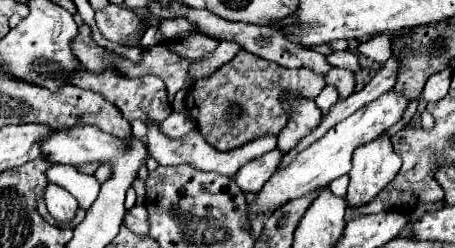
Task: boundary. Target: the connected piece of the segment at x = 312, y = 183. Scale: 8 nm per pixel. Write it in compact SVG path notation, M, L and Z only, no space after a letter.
M391 90L391 92L385 92L383 96L379 96L379 100L373 100L371 104L359 108L359 112L351 114L347 120L341 120L339 124L335 124L323 138L313 142L303 152L299 152L287 168L275 172L265 182L265 186L255 194L255 200L247 206L247 218L243 220L243 228L251 230L251 220L255 216L271 214L277 208L281 208L283 204L287 204L289 200L301 198L301 196L309 194L311 190L323 188L323 186L331 184L335 178L347 174L351 170L351 154L361 144L367 144L367 142L375 140L377 136L387 132L393 124L397 124L403 118L405 108L407 108L407 100L403 100L403 96L399 96L397 92Z

